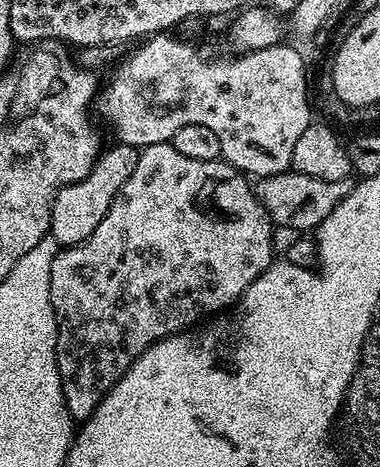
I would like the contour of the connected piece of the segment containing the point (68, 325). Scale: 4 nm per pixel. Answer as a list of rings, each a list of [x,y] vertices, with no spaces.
[[[167,141],[143,146],[140,149],[138,167],[134,167],[130,179],[122,183],[122,191],[118,191],[114,203],[110,203],[110,211],[106,211],[106,219],[102,219],[102,223],[94,227],[94,235],[90,235],[90,239],[77,245],[61,248],[50,267],[50,303],[54,307],[56,316],[56,362],[62,383],[62,395],[66,399],[66,407],[70,411],[73,422],[87,421],[88,416],[98,407],[98,403],[102,403],[102,399],[112,390],[112,385],[118,383],[120,376],[155,341],[161,341],[175,333],[183,333],[186,329],[199,326],[205,319],[235,305],[246,291],[246,287],[250,287],[250,283],[254,283],[254,279],[258,279],[258,275],[262,275],[262,271],[266,271],[274,260],[273,228],[272,216],[257,199],[253,182],[227,161],[219,159],[203,162],[199,159],[190,159],[189,156],[176,151]]]

